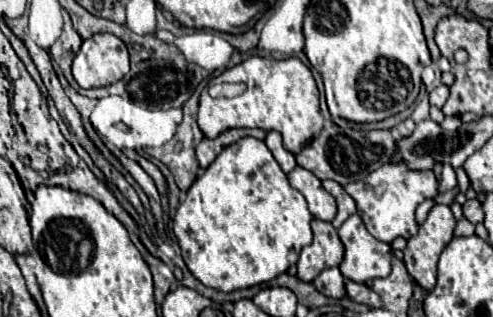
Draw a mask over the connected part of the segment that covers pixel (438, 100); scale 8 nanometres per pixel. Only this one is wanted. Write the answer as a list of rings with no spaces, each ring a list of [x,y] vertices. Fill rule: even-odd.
[[[441,84],[441,86],[437,86],[437,88],[431,92],[431,104],[437,106],[437,108],[443,108],[447,96],[449,96],[449,88],[447,88],[445,84]]]

